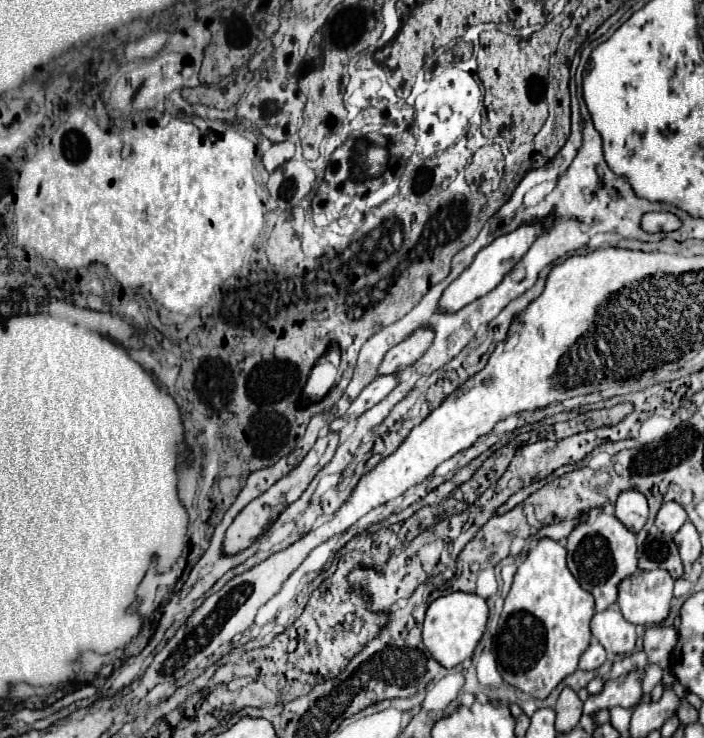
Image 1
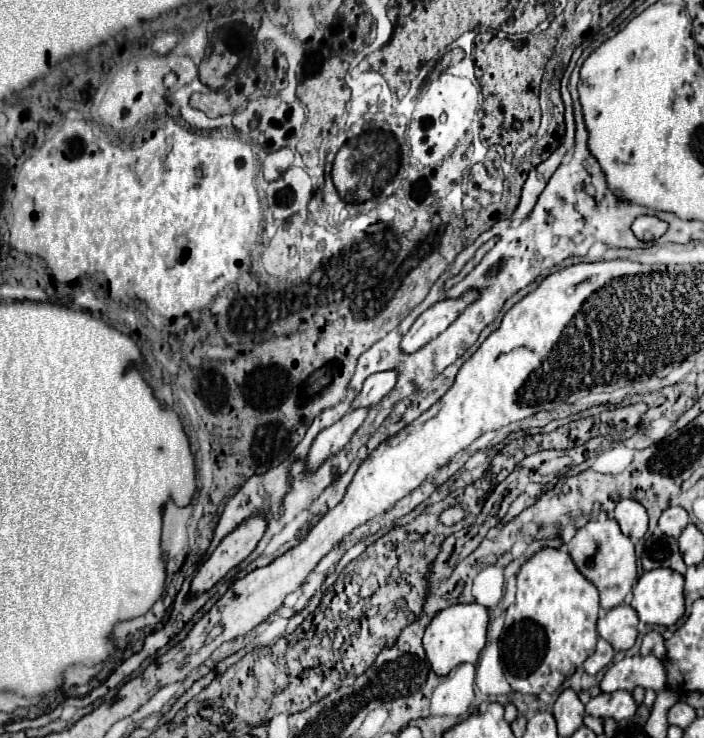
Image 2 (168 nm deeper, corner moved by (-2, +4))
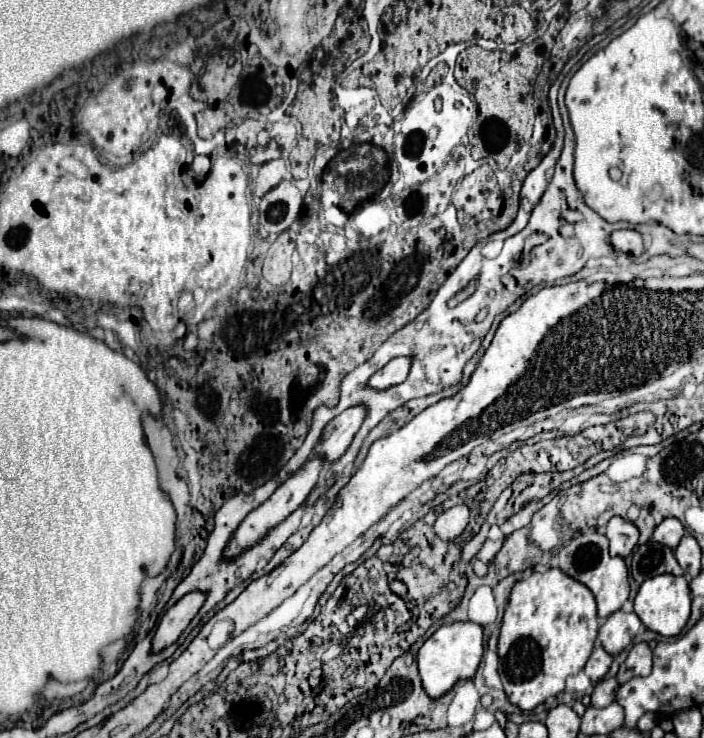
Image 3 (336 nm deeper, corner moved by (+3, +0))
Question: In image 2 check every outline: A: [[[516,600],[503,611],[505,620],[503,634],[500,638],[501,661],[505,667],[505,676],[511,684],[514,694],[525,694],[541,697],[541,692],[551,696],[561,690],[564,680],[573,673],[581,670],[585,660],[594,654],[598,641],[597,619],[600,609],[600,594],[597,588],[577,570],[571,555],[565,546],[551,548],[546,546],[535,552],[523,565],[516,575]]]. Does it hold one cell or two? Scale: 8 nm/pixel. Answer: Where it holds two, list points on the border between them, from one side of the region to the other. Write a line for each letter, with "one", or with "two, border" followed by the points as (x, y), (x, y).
A: one

